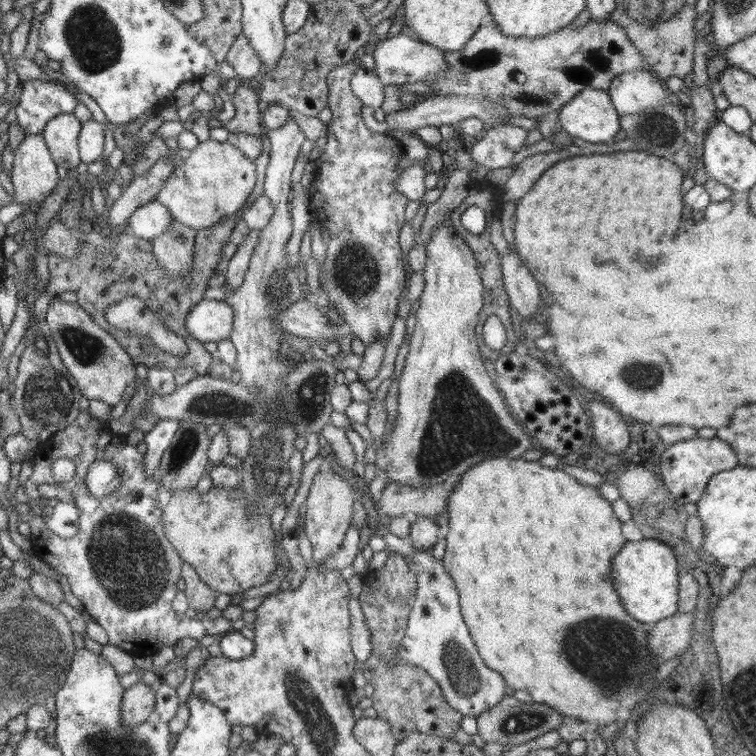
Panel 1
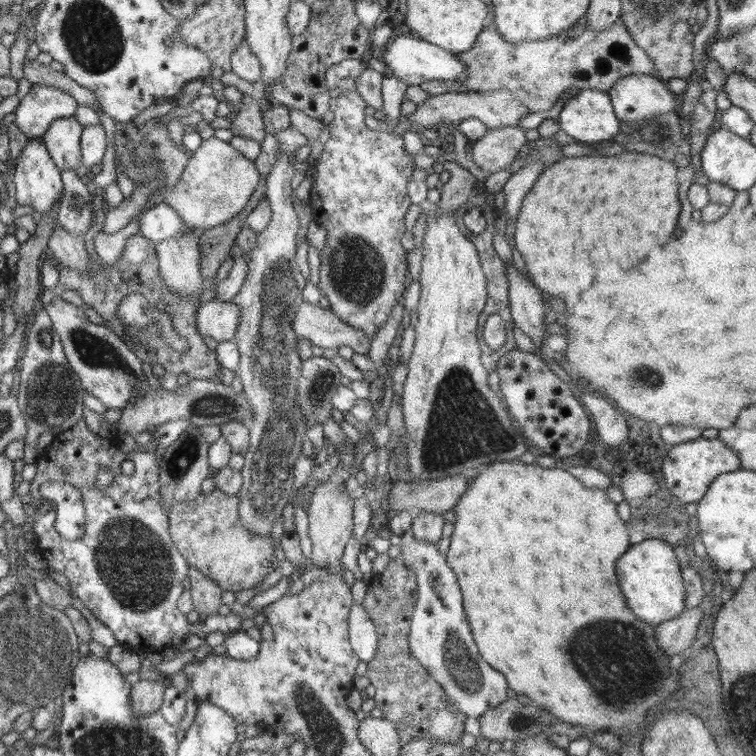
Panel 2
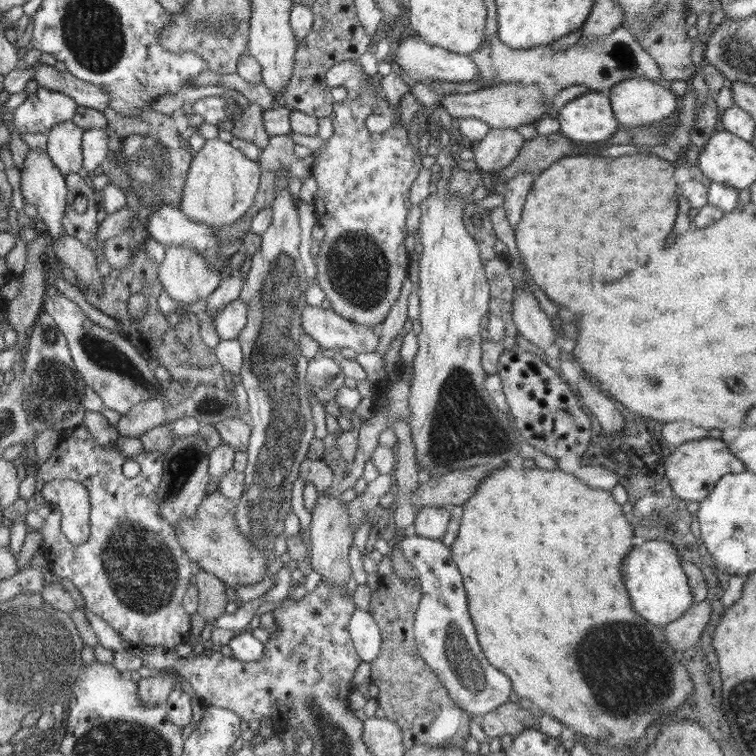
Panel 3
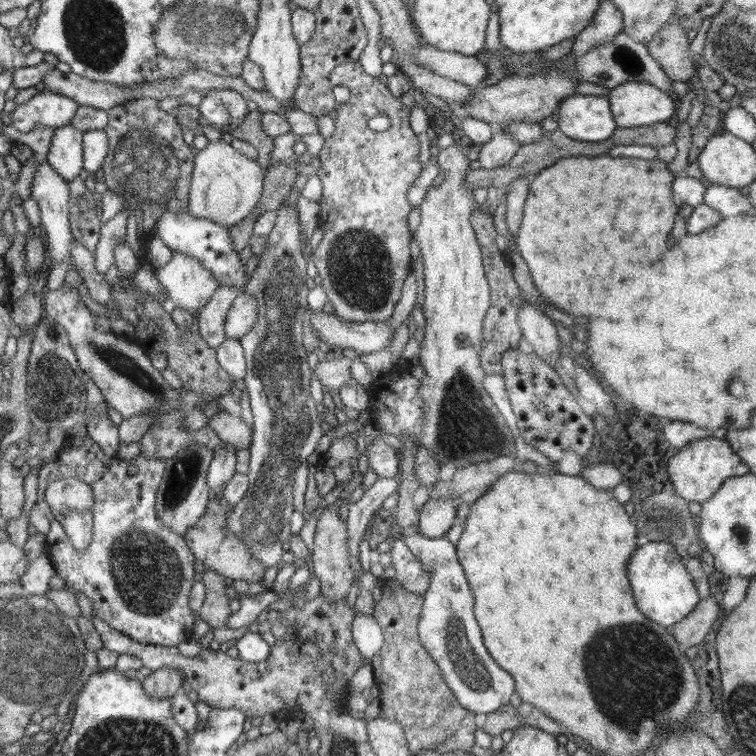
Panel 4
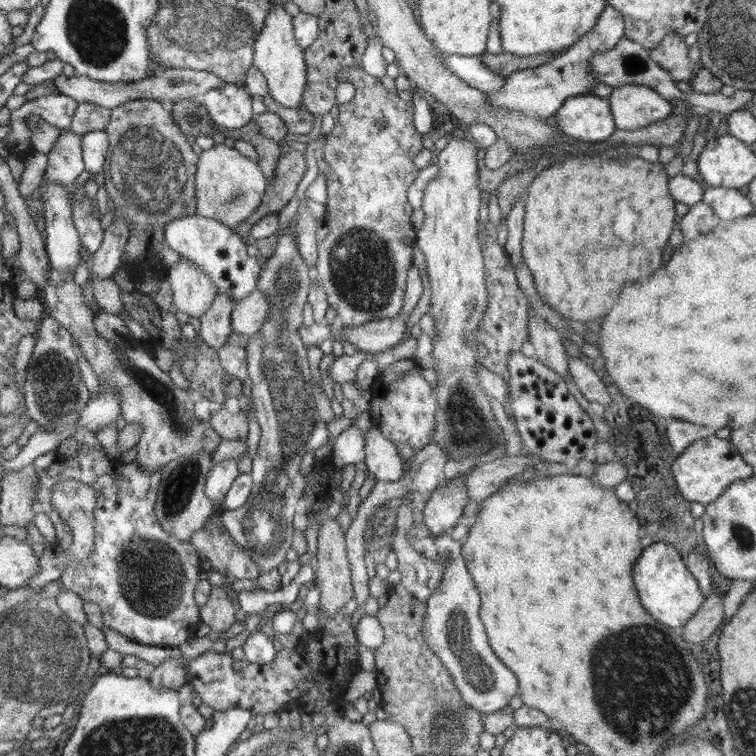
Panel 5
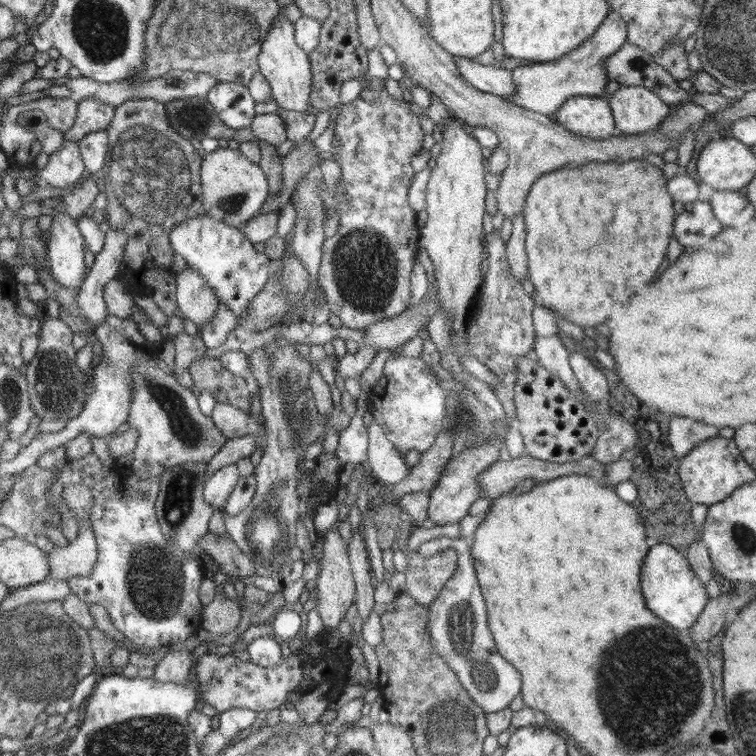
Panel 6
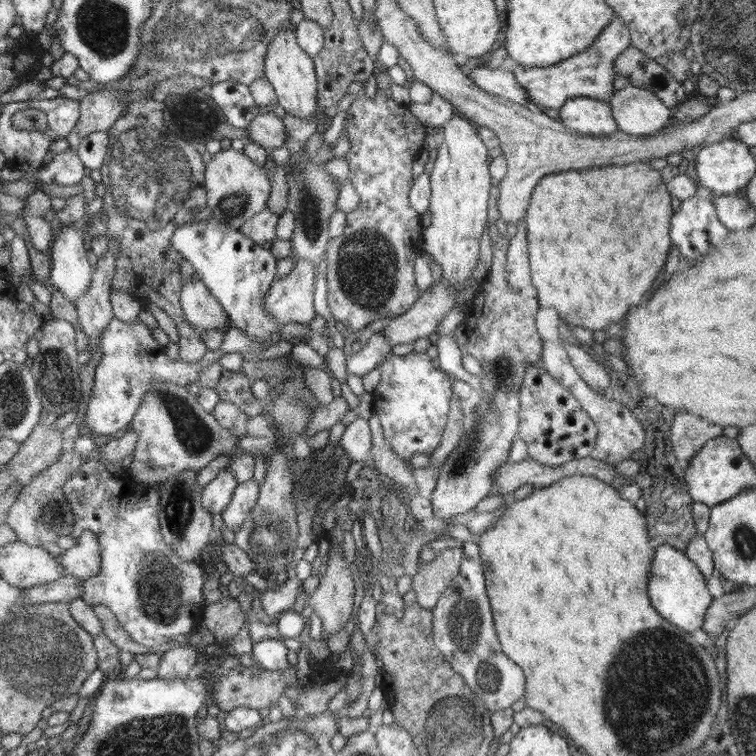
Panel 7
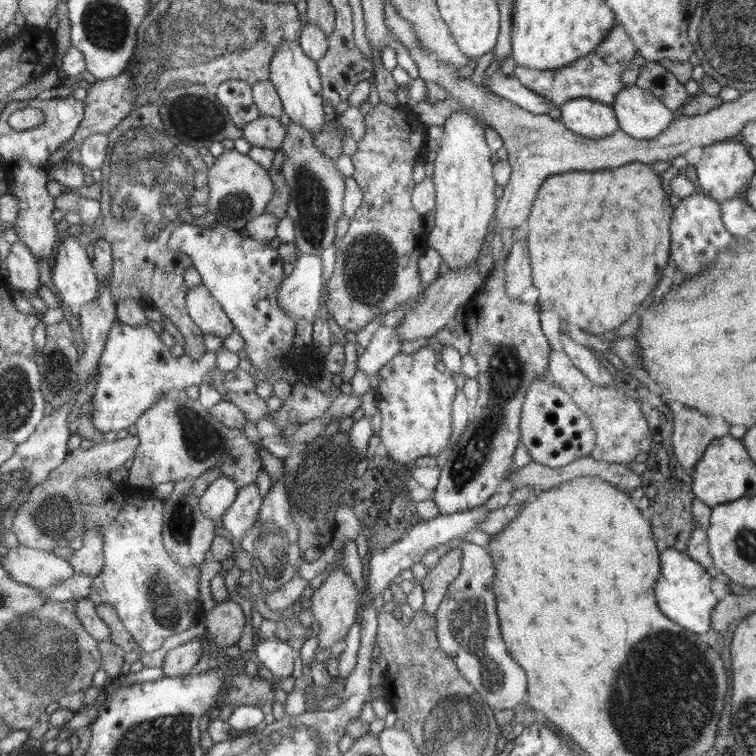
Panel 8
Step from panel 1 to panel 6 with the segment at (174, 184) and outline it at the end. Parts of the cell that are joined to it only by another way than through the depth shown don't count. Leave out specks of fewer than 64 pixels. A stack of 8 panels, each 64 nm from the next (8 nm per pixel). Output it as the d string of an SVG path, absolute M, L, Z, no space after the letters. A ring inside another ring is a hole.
M216 148L214 152L204 153L202 166L200 166L200 179L202 179L202 207L206 214L213 219L226 223L227 225L239 228L256 215L269 194L269 184L264 171L259 164L252 162L238 149Z

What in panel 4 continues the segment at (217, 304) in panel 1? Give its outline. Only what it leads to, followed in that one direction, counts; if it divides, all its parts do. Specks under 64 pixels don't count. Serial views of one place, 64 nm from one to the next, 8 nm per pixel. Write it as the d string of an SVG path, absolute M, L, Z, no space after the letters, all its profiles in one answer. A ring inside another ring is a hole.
M240 293L234 300L233 308L228 311L226 318L225 330L228 339L236 339L244 337L258 323L259 320L259 304L257 304L254 296L246 293Z

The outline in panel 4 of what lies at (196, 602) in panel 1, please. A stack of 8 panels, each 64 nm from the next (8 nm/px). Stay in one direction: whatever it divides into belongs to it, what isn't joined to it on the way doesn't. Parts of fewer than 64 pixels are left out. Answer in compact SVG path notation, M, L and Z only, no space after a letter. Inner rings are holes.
M212 570L204 572L198 580L206 585L206 598L199 610L199 615L204 622L212 628L226 627L226 619L230 616L229 598L226 595L228 582L220 574Z

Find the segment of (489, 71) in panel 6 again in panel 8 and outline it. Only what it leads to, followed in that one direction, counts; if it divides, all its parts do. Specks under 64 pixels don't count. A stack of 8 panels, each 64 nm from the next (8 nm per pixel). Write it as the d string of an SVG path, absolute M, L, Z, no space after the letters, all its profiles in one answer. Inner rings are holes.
M493 72L491 76L486 78L482 76L482 86L491 86L491 90L496 96L500 96L517 104L520 108L532 112L532 114L547 114L550 109L559 108L554 105L548 97L541 96L533 92L530 88L523 86L515 76L504 76L502 72Z

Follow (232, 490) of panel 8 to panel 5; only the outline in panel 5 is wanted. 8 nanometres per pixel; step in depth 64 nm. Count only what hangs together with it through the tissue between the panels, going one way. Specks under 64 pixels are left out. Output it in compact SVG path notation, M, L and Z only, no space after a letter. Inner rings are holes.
M237 459L222 460L218 464L213 464L205 483L204 492L206 496L216 505L221 505L232 482L238 478Z

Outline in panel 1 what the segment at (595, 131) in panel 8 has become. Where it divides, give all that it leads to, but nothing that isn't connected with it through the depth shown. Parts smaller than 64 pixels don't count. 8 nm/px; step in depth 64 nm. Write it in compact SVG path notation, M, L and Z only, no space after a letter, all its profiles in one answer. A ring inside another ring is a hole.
M586 88L558 112L561 128L586 142L611 142L619 138L619 114L606 91Z

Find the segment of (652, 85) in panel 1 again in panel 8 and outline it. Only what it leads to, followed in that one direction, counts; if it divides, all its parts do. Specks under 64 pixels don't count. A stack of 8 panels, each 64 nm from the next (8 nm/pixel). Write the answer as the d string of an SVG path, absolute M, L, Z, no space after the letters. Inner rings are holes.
M634 85L625 87L617 96L612 104L616 120L620 130L638 139L652 139L656 135L662 134L670 126L676 113L671 111L652 92L638 88Z

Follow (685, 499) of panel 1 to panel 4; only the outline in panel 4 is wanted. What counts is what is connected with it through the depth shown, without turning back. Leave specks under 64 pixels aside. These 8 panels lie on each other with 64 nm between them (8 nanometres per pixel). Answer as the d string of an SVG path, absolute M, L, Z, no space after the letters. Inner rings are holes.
M712 435L690 441L677 450L674 458L668 462L669 479L676 493L686 500L699 503L712 498L724 480L750 473L750 467L734 452L732 445L725 438L714 438Z

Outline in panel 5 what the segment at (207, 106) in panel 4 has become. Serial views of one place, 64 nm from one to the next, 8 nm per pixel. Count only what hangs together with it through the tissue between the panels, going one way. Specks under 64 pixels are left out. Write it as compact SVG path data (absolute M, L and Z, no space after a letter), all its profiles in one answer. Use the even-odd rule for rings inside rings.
M224 83L222 87L201 96L200 103L206 106L215 124L234 131L246 126L256 116L252 111L252 100L245 87Z

